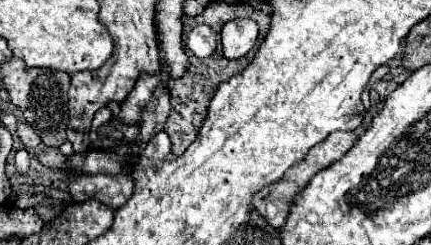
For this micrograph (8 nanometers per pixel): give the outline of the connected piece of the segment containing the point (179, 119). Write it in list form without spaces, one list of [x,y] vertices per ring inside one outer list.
[[[219,43],[217,51],[211,57],[197,59],[197,63],[189,63],[183,77],[169,81],[167,91],[171,95],[171,113],[169,113],[169,119],[165,121],[165,133],[171,139],[171,149],[175,151],[175,155],[181,155],[193,143],[193,139],[197,137],[197,133],[199,133],[199,129],[203,125],[209,101],[211,101],[213,93],[217,91],[219,83],[227,81],[229,77],[233,77],[235,73],[245,69],[251,63],[253,53],[249,53],[247,57],[245,59],[225,59],[225,55],[221,51],[221,43]]]

